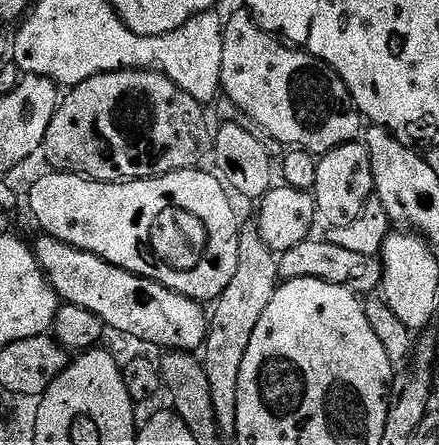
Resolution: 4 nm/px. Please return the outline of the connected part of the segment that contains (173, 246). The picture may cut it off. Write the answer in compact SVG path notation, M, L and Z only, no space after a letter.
M195 168L162 174L158 178L135 178L124 182L91 182L81 174L49 173L36 179L30 190L30 210L49 237L94 253L120 269L151 278L201 304L213 303L224 288L232 284L240 237L238 214L217 173L209 174L206 168Z

